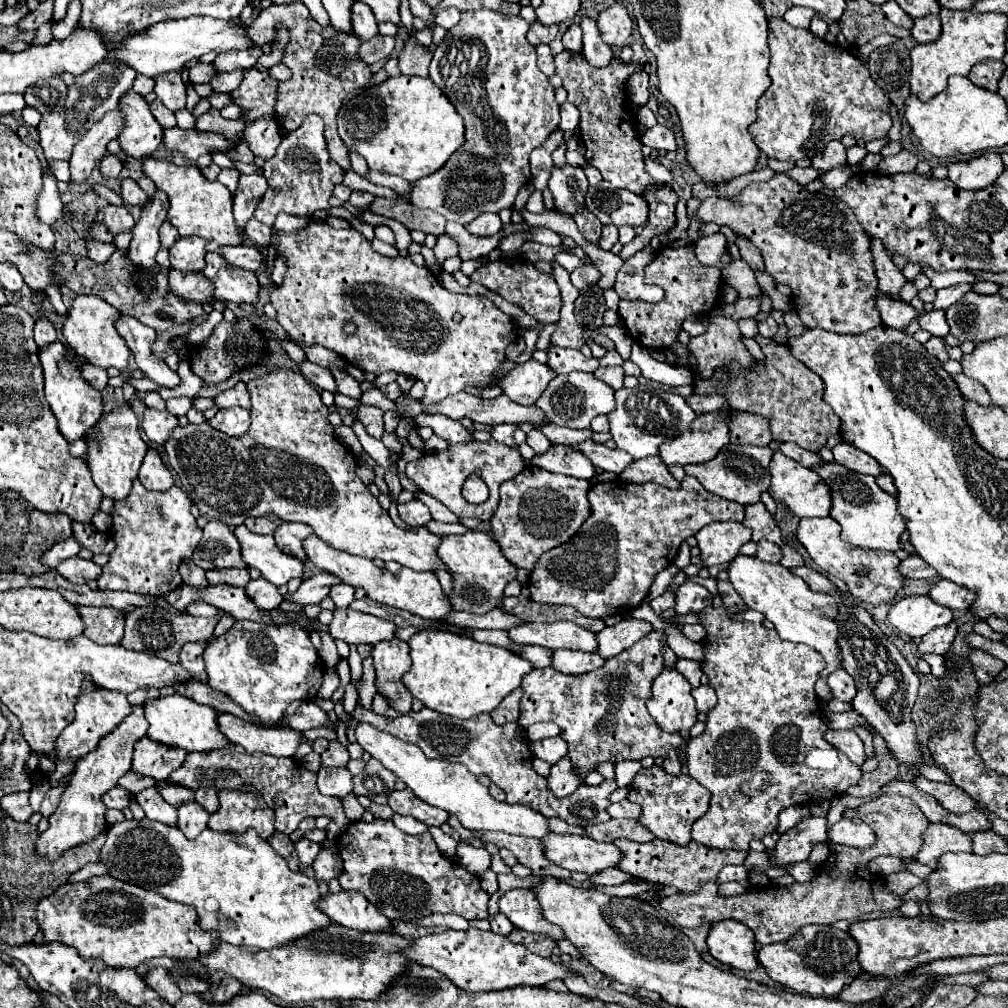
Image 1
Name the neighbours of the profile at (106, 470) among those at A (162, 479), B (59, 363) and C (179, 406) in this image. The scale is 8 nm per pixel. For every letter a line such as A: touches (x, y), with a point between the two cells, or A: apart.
A: touches (142, 461)
B: touches (95, 424)
C: apart

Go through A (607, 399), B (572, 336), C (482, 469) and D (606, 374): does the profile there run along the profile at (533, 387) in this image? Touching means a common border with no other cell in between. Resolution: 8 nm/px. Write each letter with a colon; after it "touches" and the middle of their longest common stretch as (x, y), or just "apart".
A: touches (545, 388)
B: apart
C: apart
D: apart

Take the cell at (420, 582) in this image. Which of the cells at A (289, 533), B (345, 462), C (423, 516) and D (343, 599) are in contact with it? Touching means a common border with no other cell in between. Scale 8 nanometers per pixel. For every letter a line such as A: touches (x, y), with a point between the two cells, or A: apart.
A: touches (303, 548)
B: touches (340, 548)
C: apart
D: touches (347, 584)

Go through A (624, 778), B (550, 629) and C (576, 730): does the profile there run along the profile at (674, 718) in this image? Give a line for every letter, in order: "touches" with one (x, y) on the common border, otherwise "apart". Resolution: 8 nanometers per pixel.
A: apart
B: apart
C: touches (652, 716)

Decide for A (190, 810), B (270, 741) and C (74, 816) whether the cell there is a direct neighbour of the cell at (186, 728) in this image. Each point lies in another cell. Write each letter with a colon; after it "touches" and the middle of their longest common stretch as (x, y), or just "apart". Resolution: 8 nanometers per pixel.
A: apart
B: touches (220, 730)
C: touches (146, 719)

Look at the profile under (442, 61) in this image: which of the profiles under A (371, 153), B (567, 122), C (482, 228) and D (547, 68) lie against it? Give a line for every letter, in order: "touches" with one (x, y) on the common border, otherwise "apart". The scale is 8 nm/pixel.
A: touches (459, 116)
B: touches (558, 116)
C: touches (481, 214)
D: touches (537, 63)

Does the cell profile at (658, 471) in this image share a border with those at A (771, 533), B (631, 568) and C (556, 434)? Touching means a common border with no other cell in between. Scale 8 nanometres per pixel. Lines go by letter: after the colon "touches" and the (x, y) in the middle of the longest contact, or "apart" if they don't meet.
A: apart
B: touches (651, 482)
C: apart

